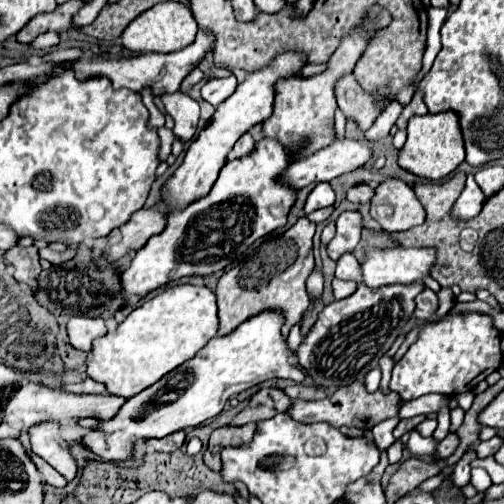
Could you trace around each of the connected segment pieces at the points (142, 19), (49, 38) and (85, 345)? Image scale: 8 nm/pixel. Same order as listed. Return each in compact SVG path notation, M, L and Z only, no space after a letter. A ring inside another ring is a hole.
M160 2L160 4L152 6L148 12L142 12L140 16L136 16L136 20L132 20L132 24L128 24L128 28L122 32L122 44L132 52L168 54L168 52L182 50L188 44L192 44L192 40L196 38L196 32L198 32L198 24L190 12L192 10L186 4Z
M44 32L32 42L32 46L34 48L50 48L50 46L56 46L59 42L60 34L58 32Z
M74 316L68 322L68 336L70 344L78 350L84 350L90 354L92 350L92 340L104 336L108 332L106 324L102 318L84 318L84 316Z

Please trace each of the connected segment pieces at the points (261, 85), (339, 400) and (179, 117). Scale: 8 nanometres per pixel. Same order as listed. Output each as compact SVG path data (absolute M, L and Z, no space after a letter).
M286 52L278 56L270 66L262 68L260 72L252 72L244 82L238 84L236 92L224 100L214 116L212 122L200 130L198 138L190 144L190 148L184 154L184 162L176 168L176 172L164 182L162 186L162 204L168 204L170 210L184 210L198 198L204 198L210 188L214 186L220 168L226 164L226 156L236 144L236 140L248 132L254 124L264 122L272 114L272 102L274 102L274 84L278 78L288 78L294 74L300 74L304 66L304 56L296 52Z
M356 382L356 384L348 384L344 388L338 388L332 396L324 398L324 400L294 400L292 408L288 410L292 414L294 420L298 422L328 422L334 428L360 428L360 430L372 430L376 424L398 416L400 406L404 400L400 400L400 396L396 396L396 392L368 392L364 382Z
M172 92L162 96L166 112L174 118L174 134L182 140L190 140L196 132L200 106L184 92Z

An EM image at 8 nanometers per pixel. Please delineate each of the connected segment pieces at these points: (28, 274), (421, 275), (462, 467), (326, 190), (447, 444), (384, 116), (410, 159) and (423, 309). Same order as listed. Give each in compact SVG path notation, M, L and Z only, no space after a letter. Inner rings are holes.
M34 246L10 248L4 252L4 260L8 260L16 272L14 278L18 282L26 282L28 286L36 286L36 278L40 274L40 258L38 258L38 248Z
M392 246L392 248L368 248L366 260L362 262L362 282L370 288L388 286L388 284L424 284L424 278L430 276L432 266L436 264L436 248L404 248L404 246Z
M474 446L472 448L468 448L468 452L456 462L456 466L454 466L454 474L450 476L450 480L452 480L452 484L454 486L458 486L458 488L462 488L462 486L466 486L468 482L470 482L470 462L472 460L476 460L478 456L476 456L476 452L474 452Z
M320 182L308 194L306 204L304 204L304 212L310 214L312 210L324 208L324 206L330 206L330 204L334 204L334 190L332 190L332 186L328 182Z
M456 432L448 434L448 436L438 444L438 458L448 458L448 456L452 456L452 452L456 452L458 446L460 446L460 438L456 436Z
M398 102L390 104L390 106L374 120L374 124L364 132L364 138L366 138L366 140L382 140L382 138L386 138L386 136L390 134L390 128L394 126L396 118L400 116L400 112L402 112L402 104L398 104Z
M438 112L426 116L412 116L408 122L408 140L400 150L398 164L408 172L428 178L428 180L442 180L452 174L466 158L464 152L464 138L460 132L460 120L456 112Z
M424 288L416 296L416 312L414 312L414 316L426 320L432 314L436 314L436 310L438 310L438 294L434 290L430 290L430 288Z

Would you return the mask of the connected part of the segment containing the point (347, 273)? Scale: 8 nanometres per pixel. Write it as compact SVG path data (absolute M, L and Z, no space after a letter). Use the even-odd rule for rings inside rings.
M344 254L338 260L336 278L346 278L346 280L358 280L360 278L360 262L356 260L354 254Z

